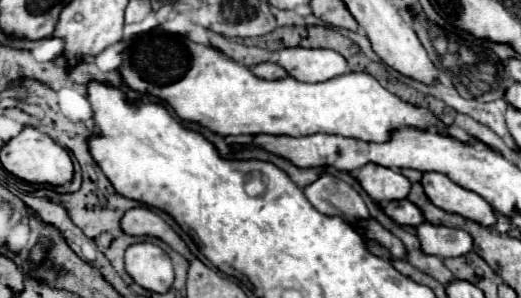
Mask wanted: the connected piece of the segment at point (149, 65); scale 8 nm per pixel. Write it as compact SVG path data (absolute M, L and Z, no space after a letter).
M153 31L137 35L129 41L129 45L123 49L123 61L119 65L119 73L123 79L123 85L153 95L173 107L179 119L199 123L205 129L211 129L217 135L289 135L289 137L301 137L301 135L313 135L313 133L333 133L341 137L353 137L361 141L387 141L391 131L397 127L415 127L415 129L435 129L443 131L445 125L427 109L411 105L401 101L397 95L389 93L379 85L379 81L367 73L343 73L333 79L321 81L321 83L301 83L293 77L277 79L277 81L265 81L255 77L249 67L239 65L237 61L225 57L219 49L207 47L201 43L191 41L183 35Z

